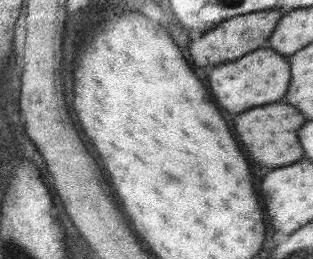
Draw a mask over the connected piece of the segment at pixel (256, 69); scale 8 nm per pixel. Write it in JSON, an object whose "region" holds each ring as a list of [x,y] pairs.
{"region":[[[259,48],[235,62],[227,62],[217,66],[209,74],[209,88],[217,100],[219,106],[223,106],[229,112],[245,112],[253,106],[263,106],[281,100],[287,94],[291,82],[291,68],[289,60],[275,52],[273,48]]]}

